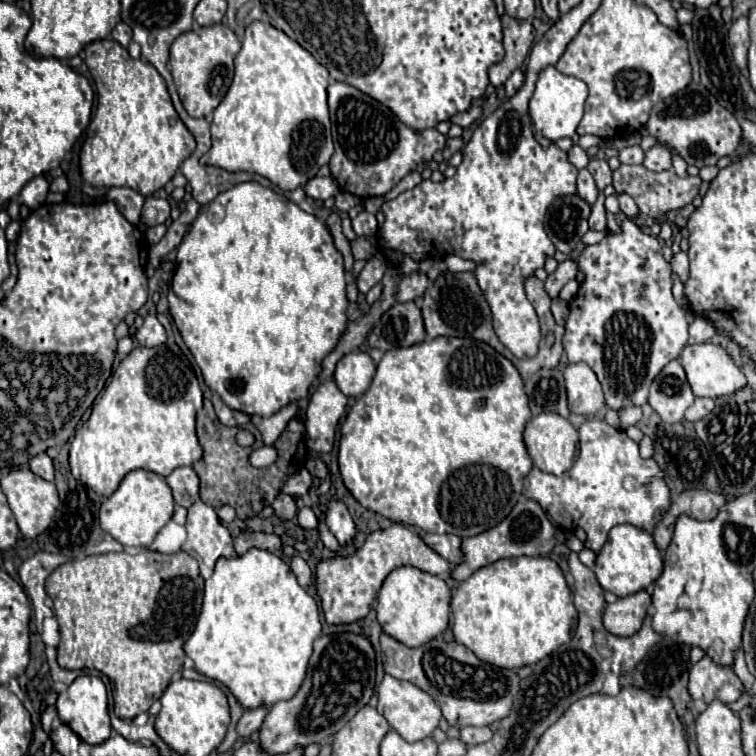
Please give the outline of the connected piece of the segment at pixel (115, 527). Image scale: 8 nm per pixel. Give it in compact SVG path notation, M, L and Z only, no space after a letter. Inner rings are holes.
M132 470L112 496L100 506L100 528L122 546L150 546L158 530L172 518L174 500L162 476L148 470Z

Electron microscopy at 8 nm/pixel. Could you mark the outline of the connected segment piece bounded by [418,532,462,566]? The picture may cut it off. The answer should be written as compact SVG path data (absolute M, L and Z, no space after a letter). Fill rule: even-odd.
M418 532L420 538L430 546L434 552L438 552L444 560L448 560L452 566L462 560L460 554L460 538L454 534L428 534L428 532Z

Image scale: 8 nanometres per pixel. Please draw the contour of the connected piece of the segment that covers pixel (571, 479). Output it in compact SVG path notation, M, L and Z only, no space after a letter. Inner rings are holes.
M586 420L578 432L580 450L574 466L562 476L542 474L532 468L524 490L526 498L536 500L562 530L574 532L576 528L584 528L587 548L594 552L600 552L608 532L616 524L632 524L650 532L670 502L668 486L656 462L652 458L642 460L638 444L624 430L612 428L604 420Z

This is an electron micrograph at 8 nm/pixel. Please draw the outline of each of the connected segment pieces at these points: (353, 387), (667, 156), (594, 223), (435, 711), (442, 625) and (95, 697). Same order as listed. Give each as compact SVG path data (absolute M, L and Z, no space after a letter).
M354 350L354 352L348 352L344 358L340 358L340 362L336 364L334 380L346 396L358 398L368 390L374 378L374 372L376 372L376 366L372 358L362 350Z
M652 146L650 150L644 152L644 162L642 162L648 170L652 172L662 172L662 170L670 170L672 168L672 154L668 148L664 146Z
M604 194L598 196L596 204L592 206L592 214L590 214L590 228L592 230L606 230L606 208L604 208Z
M388 674L378 686L378 712L388 720L390 728L396 730L406 742L418 742L418 740L428 738L442 718L440 708L434 704L434 700L424 690L420 690L418 686L410 682L396 680Z
M402 566L386 576L378 594L376 612L384 634L410 648L424 646L448 628L450 588L440 576L416 570L412 566Z
M78 676L68 690L60 692L56 702L58 716L64 724L68 724L84 742L100 744L106 742L112 734L110 716L108 716L108 702L106 702L106 686L98 676Z

